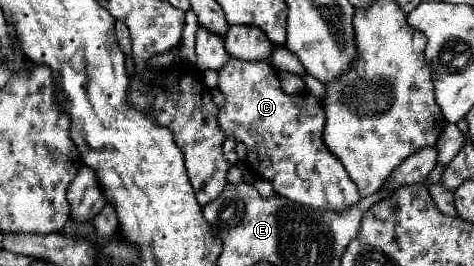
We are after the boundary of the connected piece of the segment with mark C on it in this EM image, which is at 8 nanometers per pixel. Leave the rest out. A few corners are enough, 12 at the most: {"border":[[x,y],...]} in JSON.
{"border":[[272,65],[218,71],[226,137],[276,195],[344,211],[360,195],[314,95]]}

